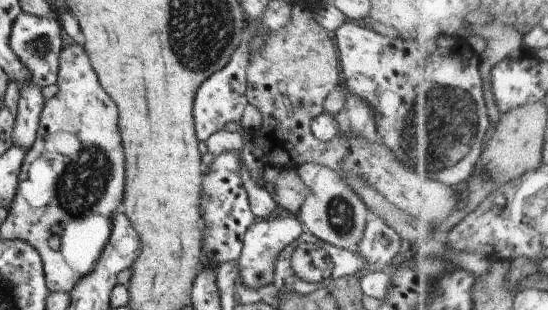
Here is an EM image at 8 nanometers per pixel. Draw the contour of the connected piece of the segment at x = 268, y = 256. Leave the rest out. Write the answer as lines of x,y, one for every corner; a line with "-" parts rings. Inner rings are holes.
283,212
281,216
276,218
258,219
256,223
252,223
246,229
243,249
237,260
237,265
240,265
241,283
244,283
250,289
260,289
268,283
273,283
276,255
282,249
291,246
305,231
302,223
298,220
288,217
288,214

